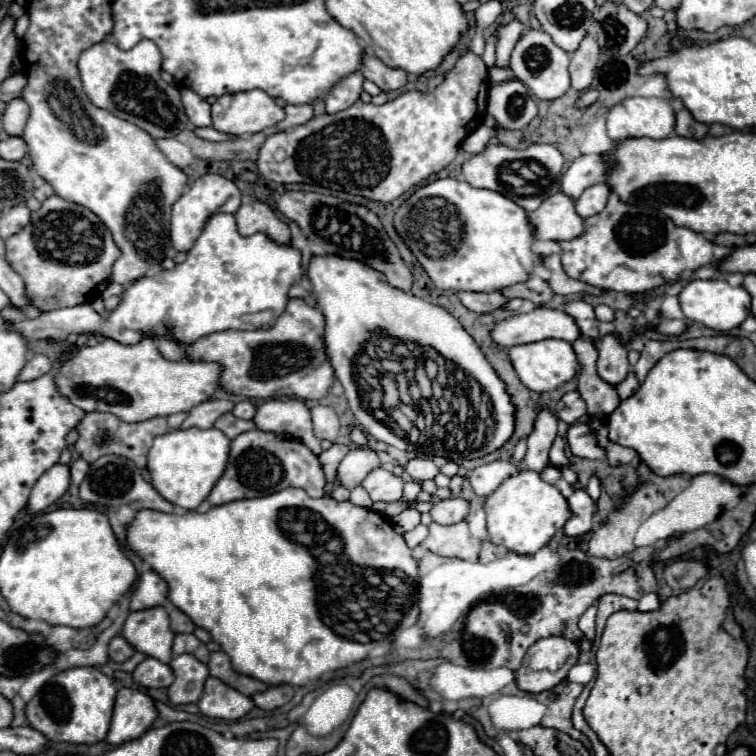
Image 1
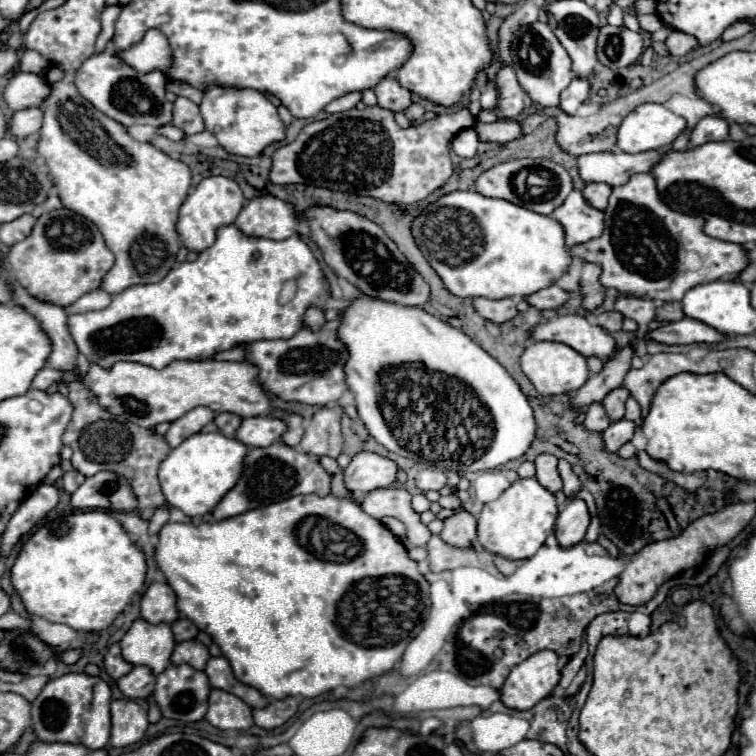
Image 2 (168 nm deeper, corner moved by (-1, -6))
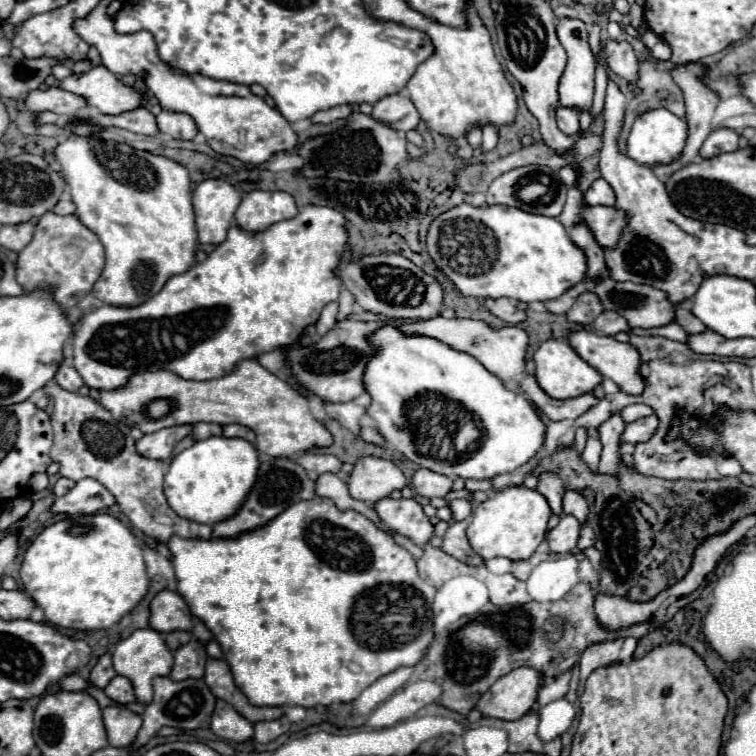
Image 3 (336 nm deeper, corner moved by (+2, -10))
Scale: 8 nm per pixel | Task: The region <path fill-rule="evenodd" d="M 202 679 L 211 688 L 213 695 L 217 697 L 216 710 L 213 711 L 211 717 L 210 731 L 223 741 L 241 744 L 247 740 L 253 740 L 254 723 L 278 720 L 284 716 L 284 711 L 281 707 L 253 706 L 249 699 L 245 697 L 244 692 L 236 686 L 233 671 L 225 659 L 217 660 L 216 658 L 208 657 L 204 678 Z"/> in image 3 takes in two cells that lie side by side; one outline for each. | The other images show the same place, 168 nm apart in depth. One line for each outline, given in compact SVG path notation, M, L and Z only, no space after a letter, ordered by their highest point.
M208 657L204 678L202 679L211 688L217 699L229 703L249 722L278 720L284 716L281 707L253 706L249 699L245 697L244 692L236 686L233 671L225 659L217 660Z
M217 699L216 710L211 717L210 731L223 741L241 744L253 740L254 723L243 718L229 703Z

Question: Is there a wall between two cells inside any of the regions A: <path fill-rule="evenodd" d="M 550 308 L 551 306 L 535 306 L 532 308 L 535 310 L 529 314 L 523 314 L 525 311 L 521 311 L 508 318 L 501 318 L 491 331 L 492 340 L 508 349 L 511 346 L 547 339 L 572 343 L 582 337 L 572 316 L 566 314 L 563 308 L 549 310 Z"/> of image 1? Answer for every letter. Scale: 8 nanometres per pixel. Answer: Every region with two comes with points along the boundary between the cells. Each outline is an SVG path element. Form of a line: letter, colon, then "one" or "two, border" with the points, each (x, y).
A: one

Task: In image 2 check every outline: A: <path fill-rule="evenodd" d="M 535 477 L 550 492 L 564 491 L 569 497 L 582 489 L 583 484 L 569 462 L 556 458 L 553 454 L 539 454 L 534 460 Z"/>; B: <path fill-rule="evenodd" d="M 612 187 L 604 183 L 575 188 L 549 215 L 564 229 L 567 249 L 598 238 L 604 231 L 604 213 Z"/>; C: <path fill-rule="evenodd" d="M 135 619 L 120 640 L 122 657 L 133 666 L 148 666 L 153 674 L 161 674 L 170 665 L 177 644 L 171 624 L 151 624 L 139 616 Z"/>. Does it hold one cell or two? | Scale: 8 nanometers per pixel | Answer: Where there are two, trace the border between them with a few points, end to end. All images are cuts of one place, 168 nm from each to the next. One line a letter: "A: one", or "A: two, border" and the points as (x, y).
A: two, border (559, 459), (556, 468), (562, 482), (561, 489)
B: two, border (581, 189), (580, 191), (584, 199), (590, 205), (602, 211)
C: one

